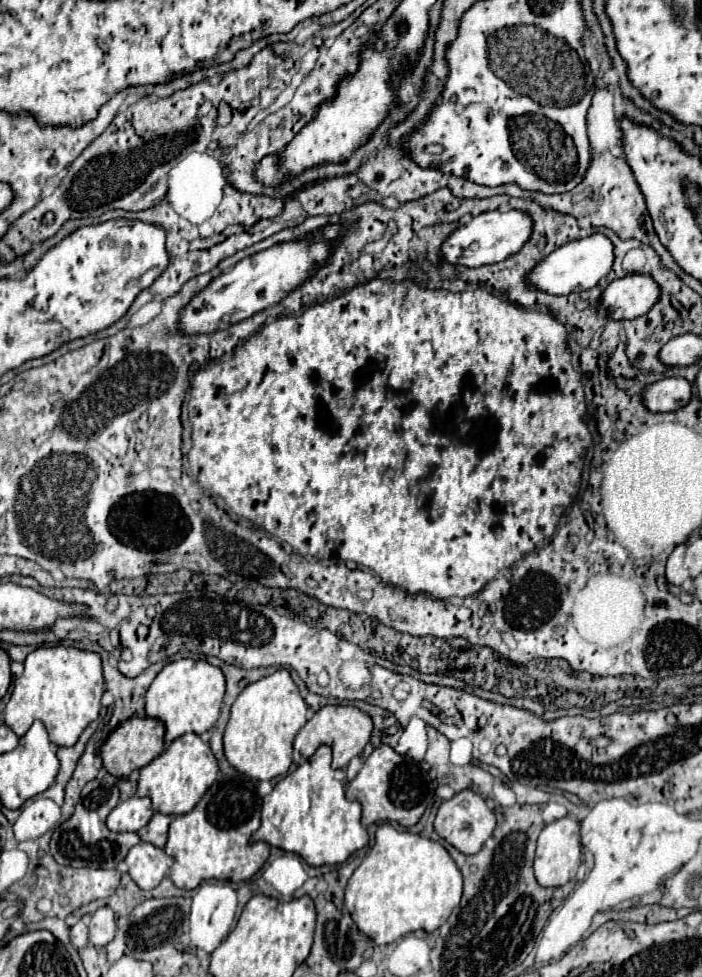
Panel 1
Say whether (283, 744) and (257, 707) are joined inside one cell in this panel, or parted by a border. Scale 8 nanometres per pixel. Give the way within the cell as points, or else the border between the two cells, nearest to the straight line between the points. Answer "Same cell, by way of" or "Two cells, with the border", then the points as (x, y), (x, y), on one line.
Same cell, by way of (277, 744), (269, 713)

